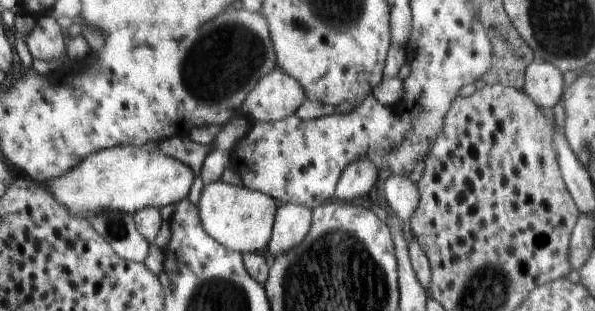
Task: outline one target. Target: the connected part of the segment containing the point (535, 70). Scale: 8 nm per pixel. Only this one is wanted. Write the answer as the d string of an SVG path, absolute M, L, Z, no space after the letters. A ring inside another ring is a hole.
M534 60L525 71L523 91L542 108L554 108L562 94L563 72L546 61Z

